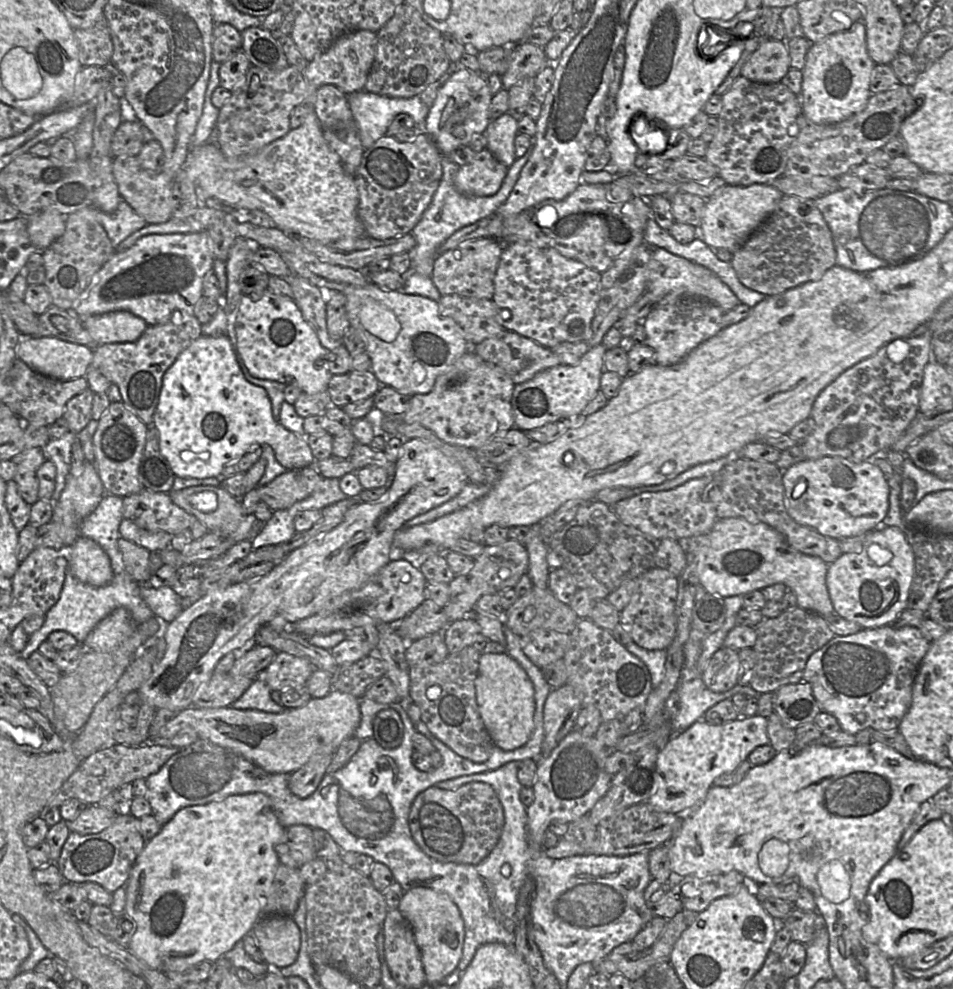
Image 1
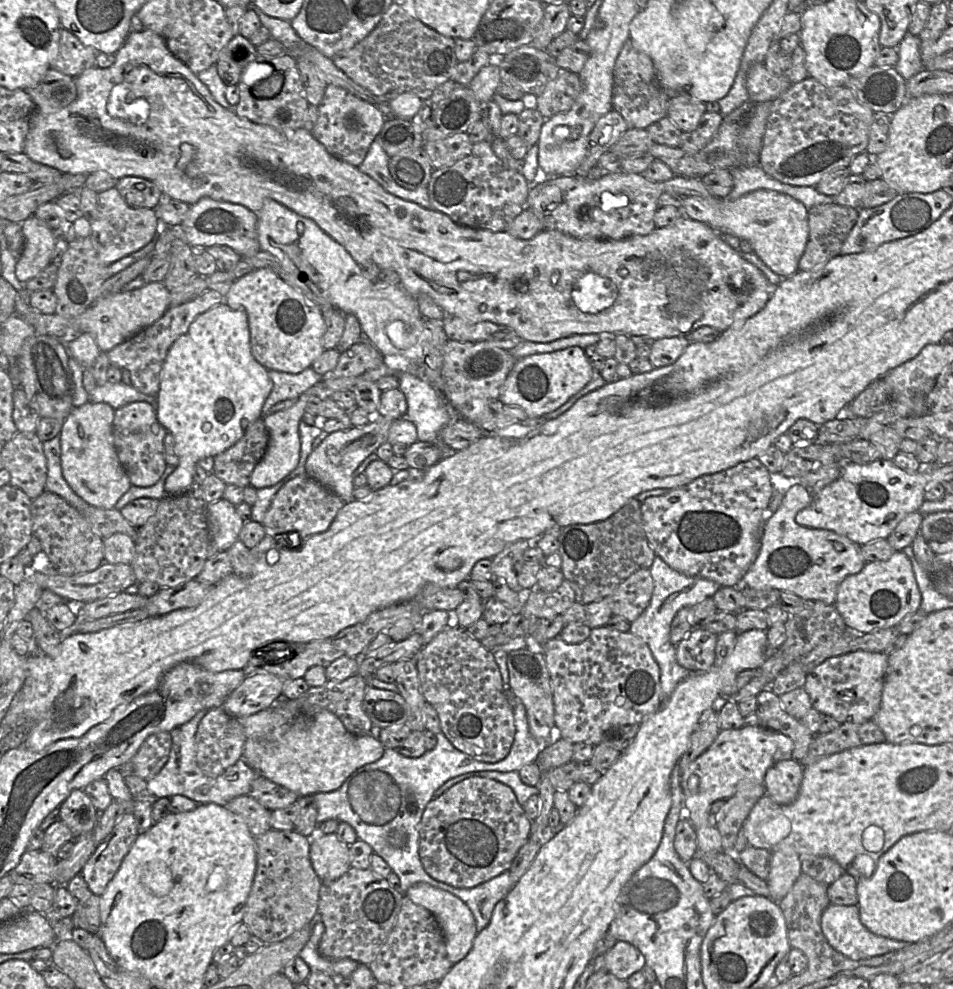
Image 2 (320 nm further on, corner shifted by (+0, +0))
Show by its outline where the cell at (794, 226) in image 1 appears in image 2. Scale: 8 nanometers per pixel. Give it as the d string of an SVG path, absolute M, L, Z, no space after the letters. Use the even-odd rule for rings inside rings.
M836 203L808 209L809 237L798 270L816 269L840 255L841 247L857 222L859 209Z

